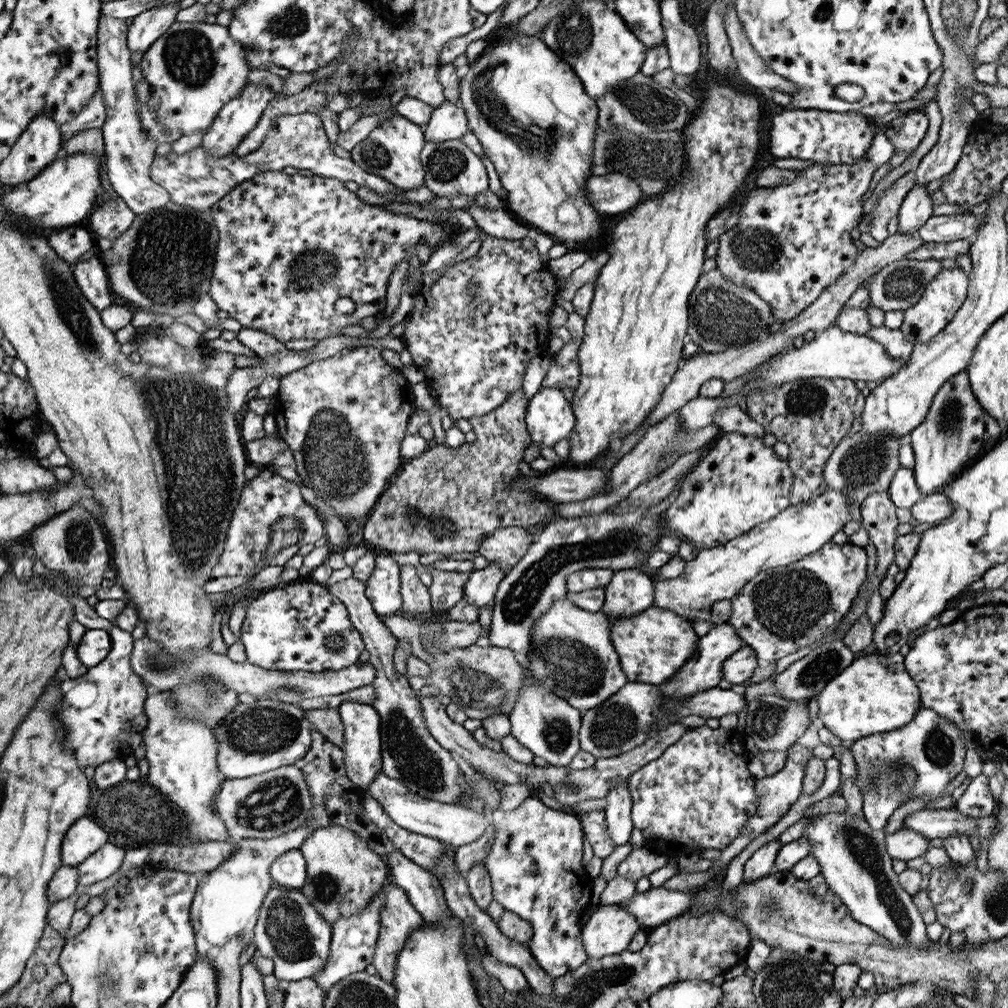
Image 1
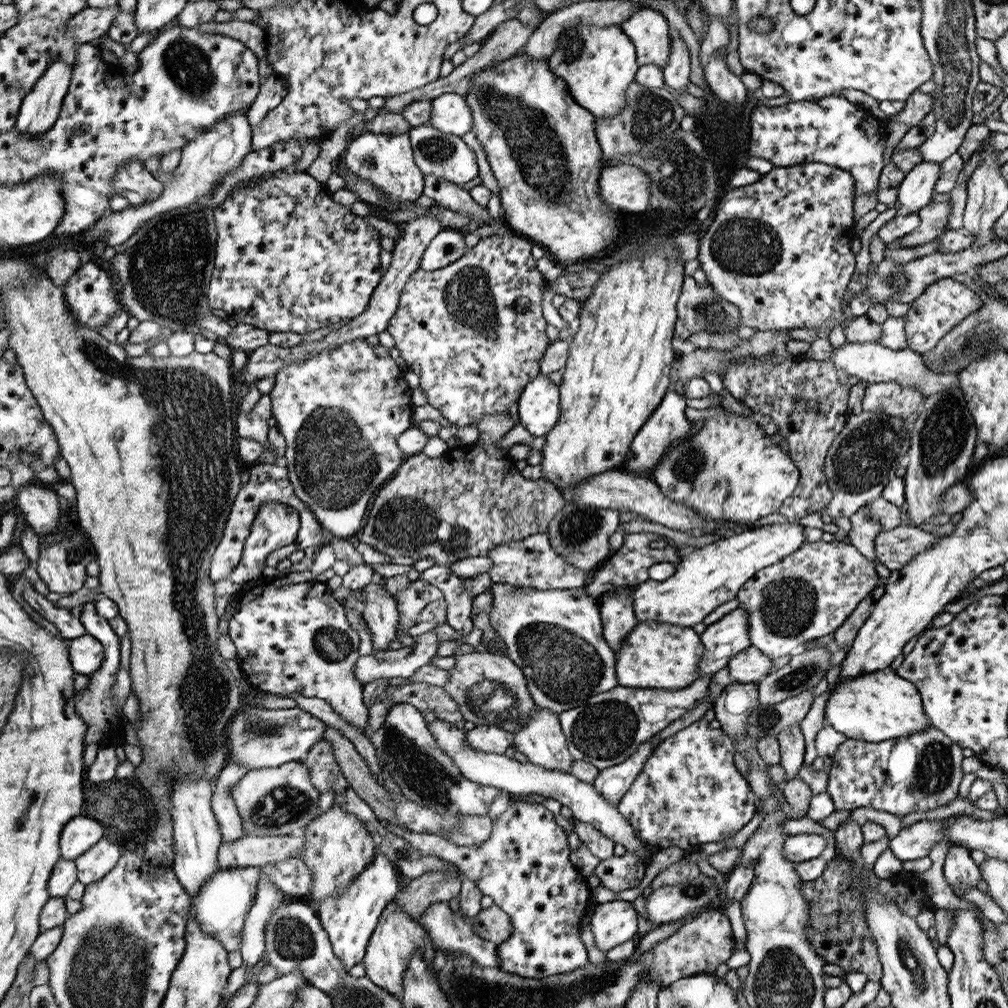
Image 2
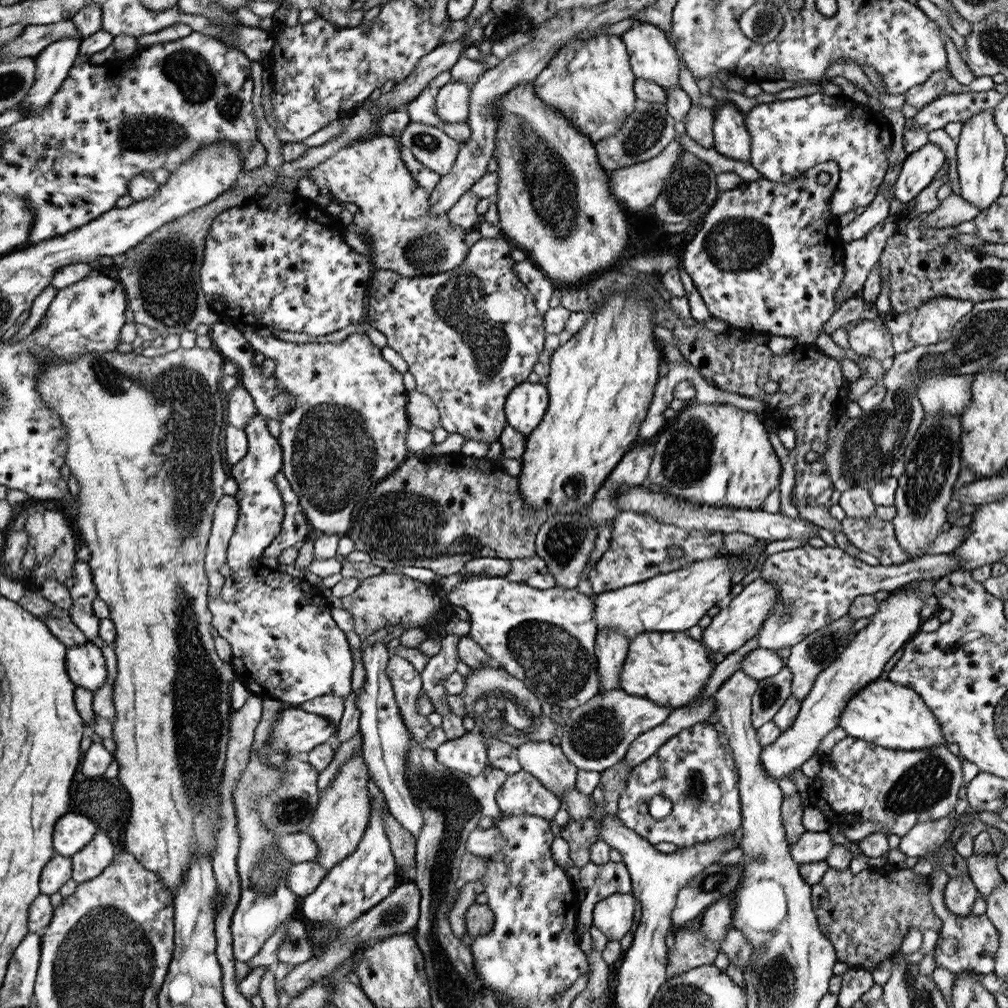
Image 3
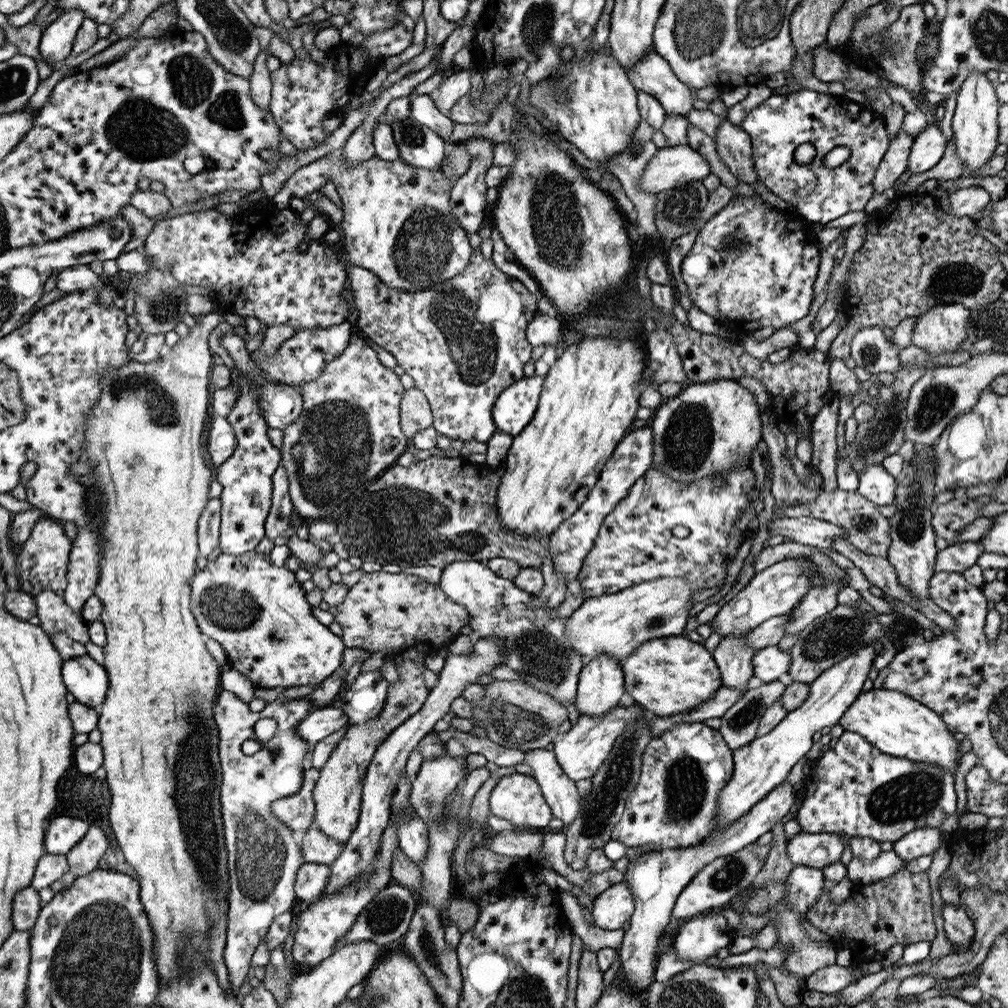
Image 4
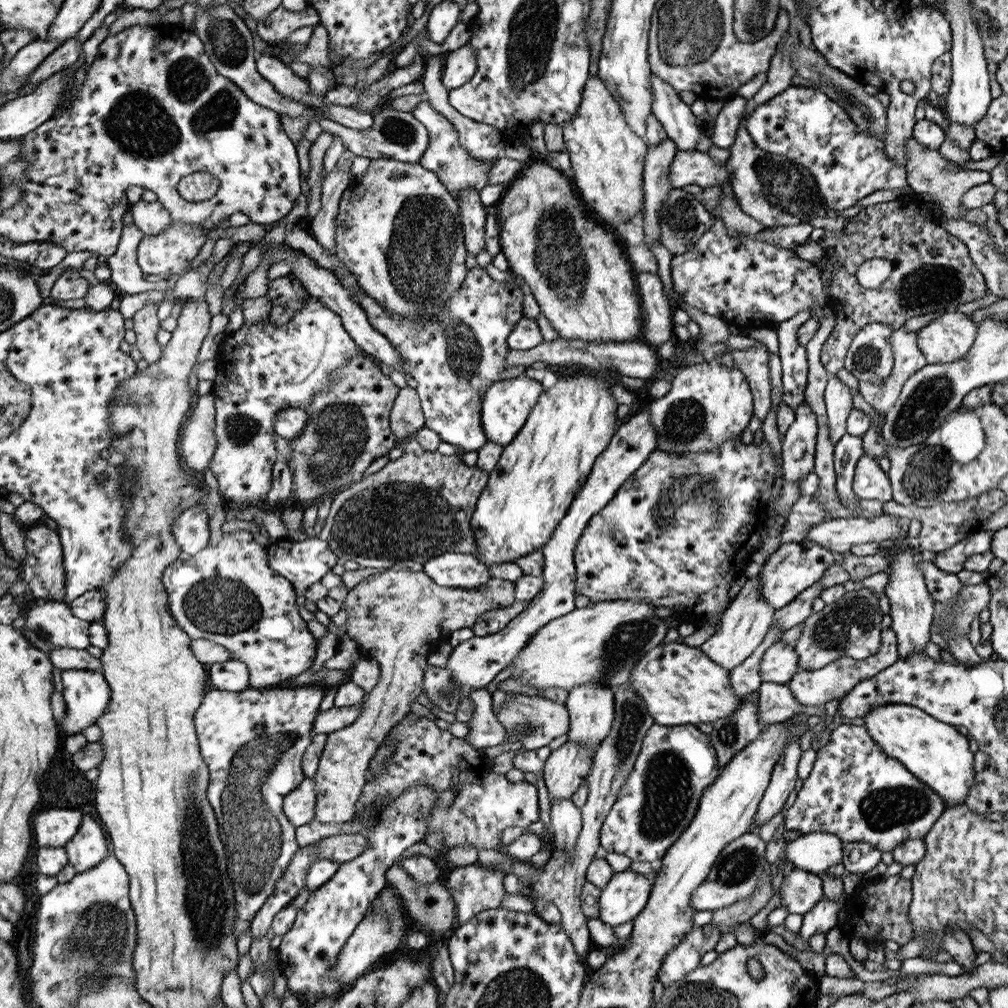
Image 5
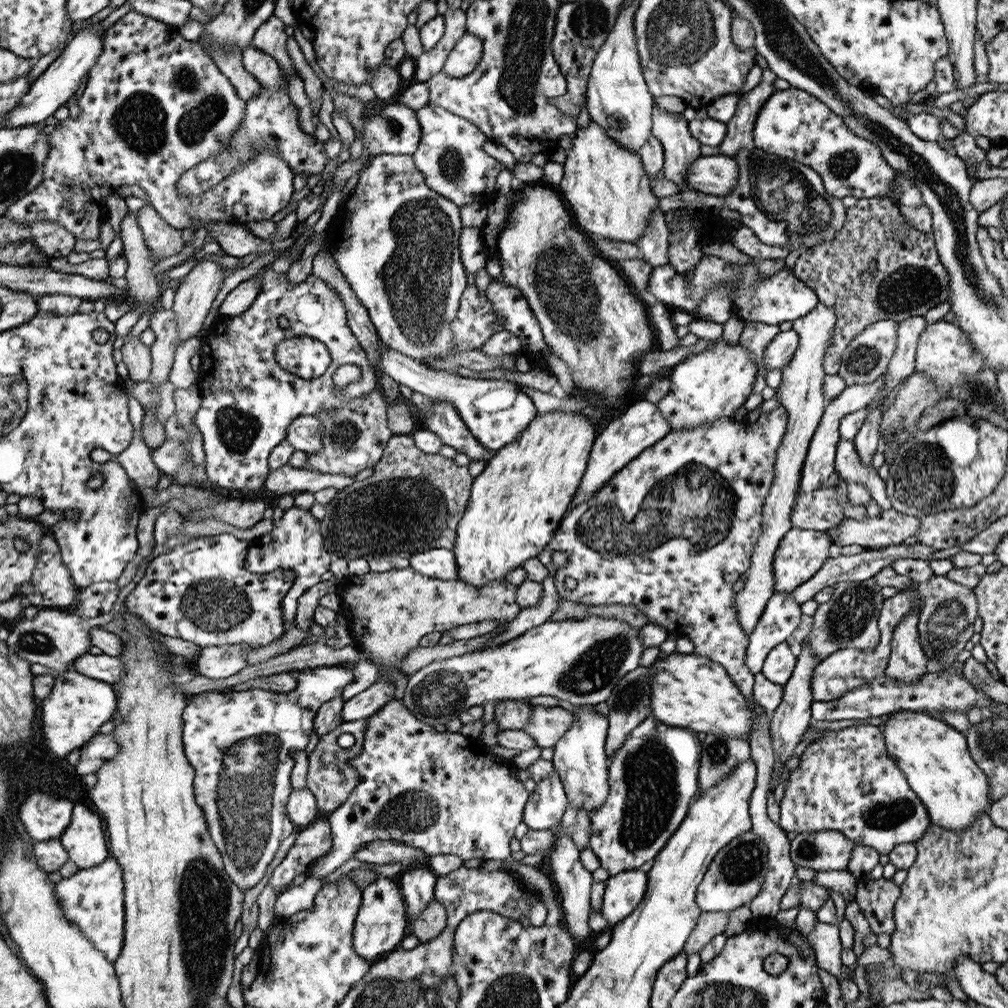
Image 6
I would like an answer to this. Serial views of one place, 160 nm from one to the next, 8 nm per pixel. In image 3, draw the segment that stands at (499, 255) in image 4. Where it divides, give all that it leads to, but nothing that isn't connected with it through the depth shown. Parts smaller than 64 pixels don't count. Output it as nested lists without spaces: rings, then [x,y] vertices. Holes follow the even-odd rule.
[[[530,258],[514,263],[514,273],[532,293],[537,309],[544,314],[550,308],[548,301],[558,286],[550,281]]]

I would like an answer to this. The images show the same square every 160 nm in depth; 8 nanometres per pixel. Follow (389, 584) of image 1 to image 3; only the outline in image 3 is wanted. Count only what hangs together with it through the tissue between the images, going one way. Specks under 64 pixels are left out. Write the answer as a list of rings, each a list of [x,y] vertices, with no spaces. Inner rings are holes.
[[[381,642],[364,648],[366,684],[357,692],[358,700],[355,702],[359,710],[359,732],[364,744],[362,758],[369,768],[369,775],[385,796],[385,805],[389,813],[417,839],[423,827],[423,814],[421,808],[416,806],[408,788],[406,755],[410,749],[411,734],[404,724],[392,684],[386,676],[385,670],[391,656],[392,652],[388,652],[387,644]]]

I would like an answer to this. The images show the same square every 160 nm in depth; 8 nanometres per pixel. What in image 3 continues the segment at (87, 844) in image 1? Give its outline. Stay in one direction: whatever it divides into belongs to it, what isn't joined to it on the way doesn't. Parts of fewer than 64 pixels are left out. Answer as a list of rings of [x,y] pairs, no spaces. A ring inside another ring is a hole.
[[[66,813],[61,816],[53,832],[53,847],[56,854],[70,858],[78,854],[97,834],[98,828],[86,816]]]

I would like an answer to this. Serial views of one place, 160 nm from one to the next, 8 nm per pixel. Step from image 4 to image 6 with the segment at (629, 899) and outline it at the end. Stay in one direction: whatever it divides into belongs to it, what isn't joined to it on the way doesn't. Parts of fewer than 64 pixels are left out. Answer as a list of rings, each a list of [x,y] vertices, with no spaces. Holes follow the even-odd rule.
[[[640,869],[619,872],[605,880],[601,916],[609,927],[624,920],[646,895],[648,874]]]

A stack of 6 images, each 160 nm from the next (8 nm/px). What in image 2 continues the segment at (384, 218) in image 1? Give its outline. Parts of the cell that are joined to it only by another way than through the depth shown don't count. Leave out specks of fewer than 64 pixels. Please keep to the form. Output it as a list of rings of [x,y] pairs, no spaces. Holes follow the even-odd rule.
[[[276,171],[266,179],[262,178],[256,183],[241,187],[229,196],[213,210],[214,220],[217,225],[216,255],[213,275],[210,280],[209,291],[207,292],[208,304],[211,309],[220,308],[228,314],[229,318],[236,320],[237,324],[249,324],[269,332],[296,332],[306,334],[326,328],[331,324],[338,324],[342,320],[352,320],[355,316],[361,315],[369,306],[368,300],[381,282],[380,272],[380,233],[365,222],[364,218],[355,216],[350,206],[342,206],[332,200],[332,194],[326,190],[324,184],[309,176],[308,173],[284,173]]]

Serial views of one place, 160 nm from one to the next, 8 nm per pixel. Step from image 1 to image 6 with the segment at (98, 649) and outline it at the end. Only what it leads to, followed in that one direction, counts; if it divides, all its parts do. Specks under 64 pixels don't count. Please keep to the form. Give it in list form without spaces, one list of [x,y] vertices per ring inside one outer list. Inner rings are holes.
[[[76,670],[60,671],[52,692],[39,706],[40,738],[50,755],[68,757],[72,751],[85,747],[99,733],[100,726],[113,718],[116,710],[117,694],[112,685]]]

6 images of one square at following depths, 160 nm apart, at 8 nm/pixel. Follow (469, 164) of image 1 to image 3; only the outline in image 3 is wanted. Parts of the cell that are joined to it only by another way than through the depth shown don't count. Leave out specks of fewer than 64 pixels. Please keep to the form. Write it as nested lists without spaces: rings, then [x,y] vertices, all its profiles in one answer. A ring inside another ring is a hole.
[[[410,121],[402,134],[398,137],[400,144],[405,148],[408,148],[412,155],[425,167],[433,172],[436,172],[440,176],[448,174],[458,158],[458,152],[462,148],[463,144],[456,141],[452,141],[452,138],[448,137],[446,133],[442,132],[441,126],[428,126],[420,123]]]

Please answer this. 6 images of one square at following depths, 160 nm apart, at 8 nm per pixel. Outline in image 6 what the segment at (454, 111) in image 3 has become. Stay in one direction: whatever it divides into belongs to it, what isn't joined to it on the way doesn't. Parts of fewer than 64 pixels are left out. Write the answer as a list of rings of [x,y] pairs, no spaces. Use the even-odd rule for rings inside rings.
[[[464,33],[448,54],[443,71],[452,78],[462,78],[476,68],[483,55],[483,42],[479,36]]]

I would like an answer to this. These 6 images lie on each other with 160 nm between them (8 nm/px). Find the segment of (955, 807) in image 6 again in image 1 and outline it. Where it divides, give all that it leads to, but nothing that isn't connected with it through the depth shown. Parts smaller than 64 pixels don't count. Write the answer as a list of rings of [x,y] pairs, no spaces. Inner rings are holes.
[[[900,652],[894,655],[874,655],[857,658],[838,675],[832,677],[818,694],[819,722],[840,740],[855,741],[870,735],[890,732],[908,724],[921,707],[918,686],[906,672],[904,657]]]

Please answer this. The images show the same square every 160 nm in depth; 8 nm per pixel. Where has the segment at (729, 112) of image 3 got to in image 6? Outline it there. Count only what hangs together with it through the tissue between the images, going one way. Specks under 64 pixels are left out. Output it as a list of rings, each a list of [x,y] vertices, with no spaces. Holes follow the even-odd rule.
[[[755,147],[750,149],[742,149],[740,153],[734,157],[738,164],[739,176],[736,189],[730,192],[730,195],[722,198],[712,198],[710,195],[703,194],[700,191],[689,189],[688,192],[681,192],[675,196],[666,196],[660,199],[660,209],[662,213],[674,211],[676,208],[704,209],[718,214],[723,207],[738,212],[741,216],[741,223],[754,231],[754,234],[764,243],[770,246],[785,246],[790,250],[808,250],[818,244],[828,243],[841,231],[846,221],[846,210],[844,204],[838,198],[827,194],[824,189],[822,179],[818,173],[810,169],[808,166],[794,162],[790,164],[790,160],[784,160],[782,156],[768,154],[764,150]]]

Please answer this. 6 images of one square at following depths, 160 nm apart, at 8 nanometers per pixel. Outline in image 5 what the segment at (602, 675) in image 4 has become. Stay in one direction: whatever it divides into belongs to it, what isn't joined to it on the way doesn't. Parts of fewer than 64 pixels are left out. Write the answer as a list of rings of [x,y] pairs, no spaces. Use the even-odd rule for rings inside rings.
[[[596,683],[574,687],[565,707],[569,712],[567,742],[598,748],[608,736],[614,716],[614,691]]]

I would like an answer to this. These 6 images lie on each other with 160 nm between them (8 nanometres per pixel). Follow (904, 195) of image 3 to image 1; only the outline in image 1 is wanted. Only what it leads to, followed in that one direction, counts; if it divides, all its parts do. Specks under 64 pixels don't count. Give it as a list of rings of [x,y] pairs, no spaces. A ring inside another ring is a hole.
[[[915,184],[915,186],[908,191],[908,194],[906,194],[904,202],[902,202],[902,206],[898,214],[898,223],[900,227],[899,232],[915,235],[920,226],[927,223],[930,216],[933,216],[933,208],[932,195],[928,193],[927,186],[918,186],[918,184]]]

